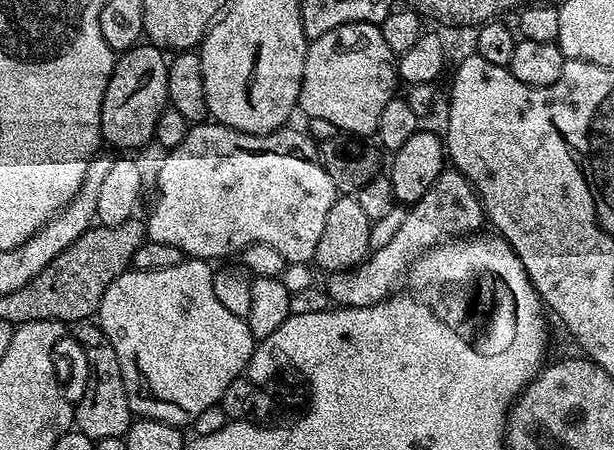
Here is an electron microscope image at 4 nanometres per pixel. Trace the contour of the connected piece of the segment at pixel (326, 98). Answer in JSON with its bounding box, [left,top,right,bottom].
[298,21,397,138]

